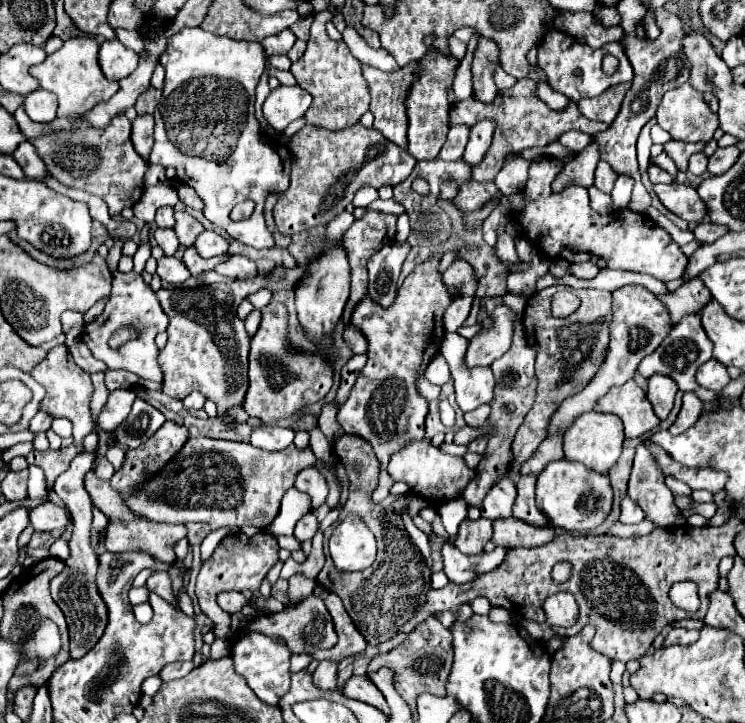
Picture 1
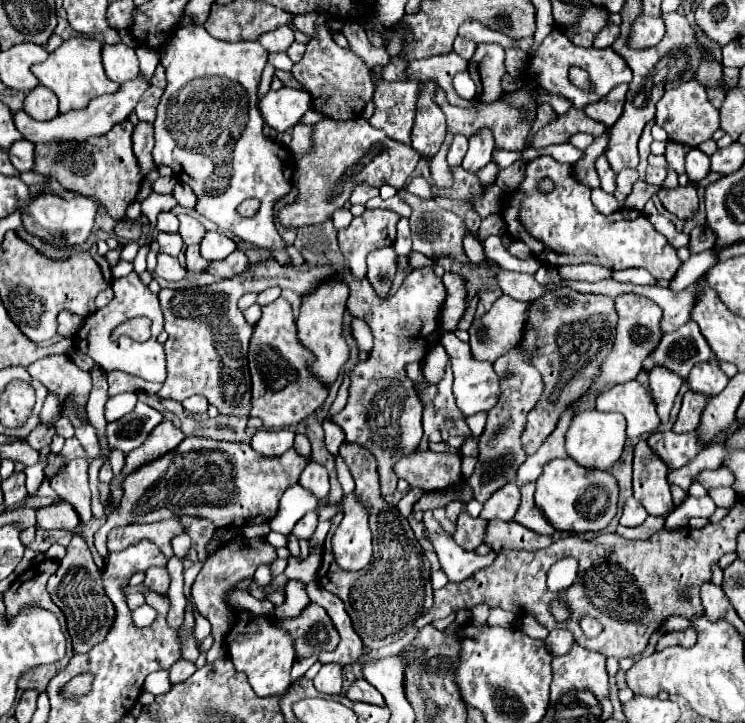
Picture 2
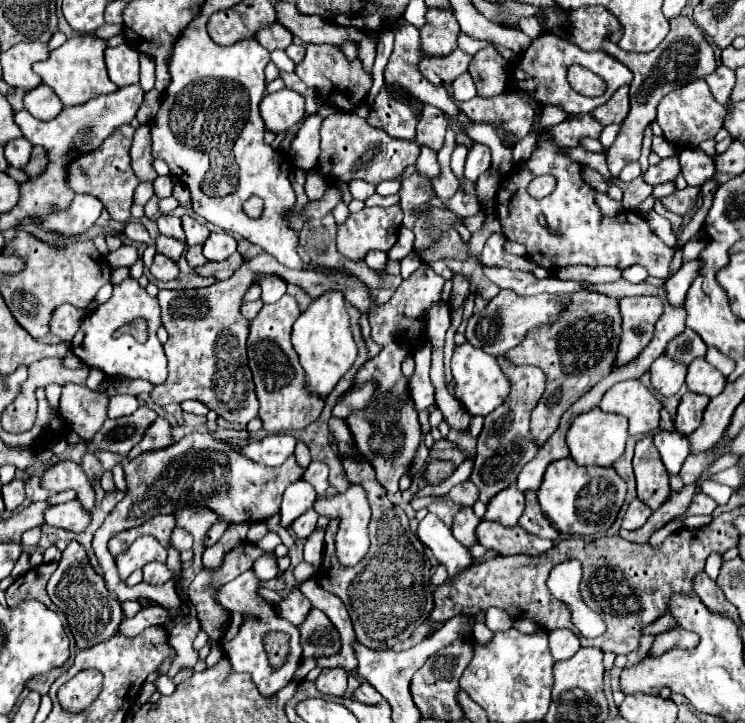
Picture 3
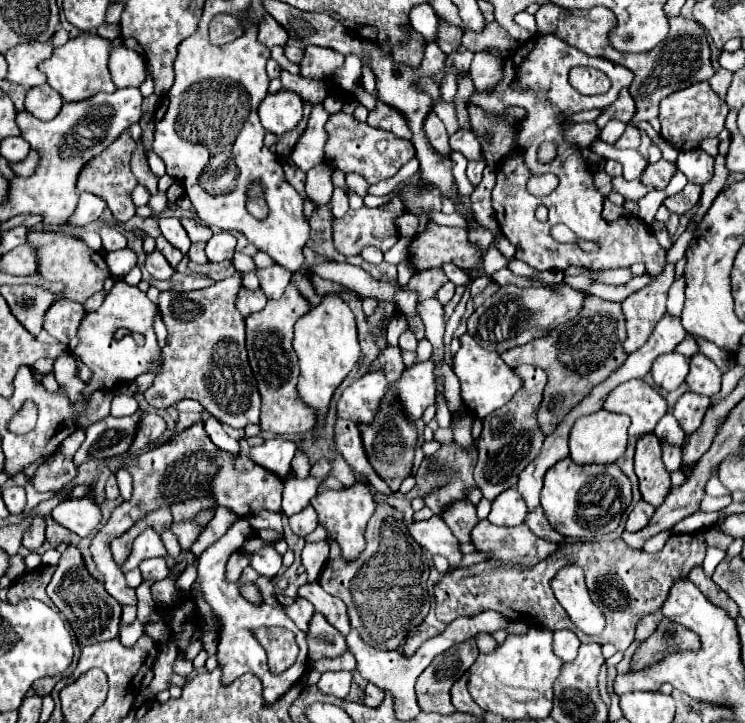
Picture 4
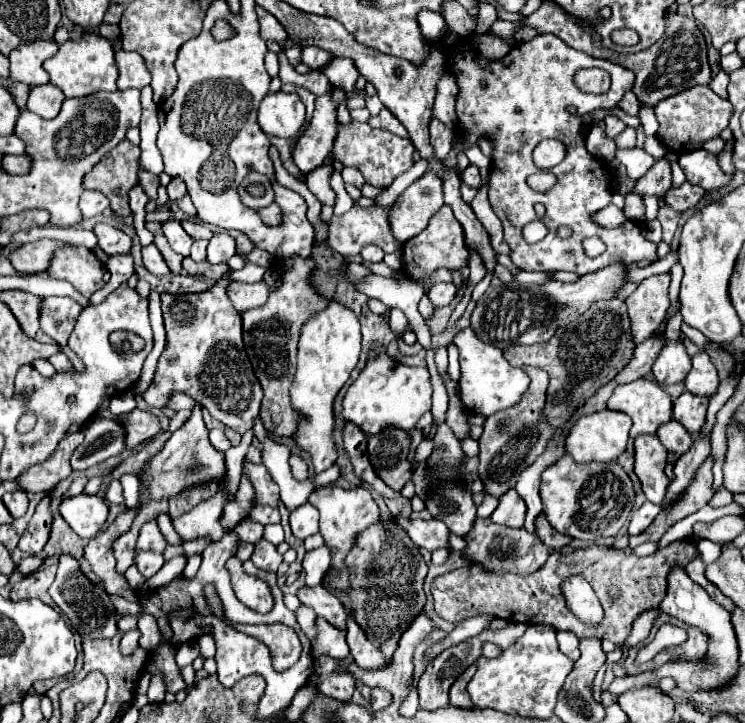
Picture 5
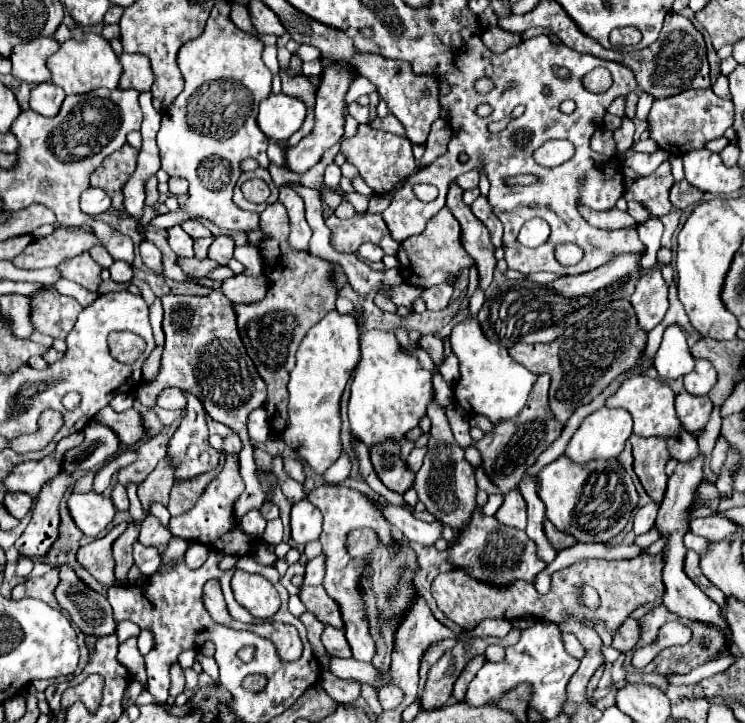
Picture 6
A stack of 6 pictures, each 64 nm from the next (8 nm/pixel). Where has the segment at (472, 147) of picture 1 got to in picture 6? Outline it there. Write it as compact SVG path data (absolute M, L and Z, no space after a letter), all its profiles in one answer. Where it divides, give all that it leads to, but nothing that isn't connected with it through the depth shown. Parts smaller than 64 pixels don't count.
M470 170L470 172L462 174L462 176L458 176L454 182L456 182L456 184L462 188L462 190L478 188L478 172L476 172L476 170Z

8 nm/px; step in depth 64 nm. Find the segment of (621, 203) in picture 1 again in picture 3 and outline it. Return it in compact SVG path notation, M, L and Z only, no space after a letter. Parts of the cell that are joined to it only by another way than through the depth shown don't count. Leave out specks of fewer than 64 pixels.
M628 162L628 164L624 166L624 170L620 172L620 180L630 182L630 180L638 178L640 174L642 174L642 172L640 172L640 162Z

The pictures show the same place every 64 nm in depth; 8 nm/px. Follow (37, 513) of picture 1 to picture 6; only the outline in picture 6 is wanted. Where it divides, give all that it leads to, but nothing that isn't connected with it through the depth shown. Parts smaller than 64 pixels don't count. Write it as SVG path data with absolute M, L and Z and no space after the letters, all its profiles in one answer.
M72 494L68 500L70 514L86 536L98 536L108 528L116 514L116 506L106 494Z

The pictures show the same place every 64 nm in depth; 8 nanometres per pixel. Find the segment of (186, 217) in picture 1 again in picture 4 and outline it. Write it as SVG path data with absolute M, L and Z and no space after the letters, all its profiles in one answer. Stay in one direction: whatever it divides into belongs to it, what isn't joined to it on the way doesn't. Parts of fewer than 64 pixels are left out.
M182 218L182 226L184 226L184 230L188 232L188 236L190 236L192 242L206 242L206 240L212 236L212 230L210 230L208 226L198 224L198 222L192 220L192 218Z

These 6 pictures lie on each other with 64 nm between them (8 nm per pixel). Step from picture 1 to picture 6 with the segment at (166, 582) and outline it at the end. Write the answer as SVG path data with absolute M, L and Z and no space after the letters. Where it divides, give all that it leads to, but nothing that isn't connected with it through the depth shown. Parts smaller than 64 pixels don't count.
M140 542L134 544L134 564L140 568L144 576L150 576L160 566L160 552L156 548L142 546Z

